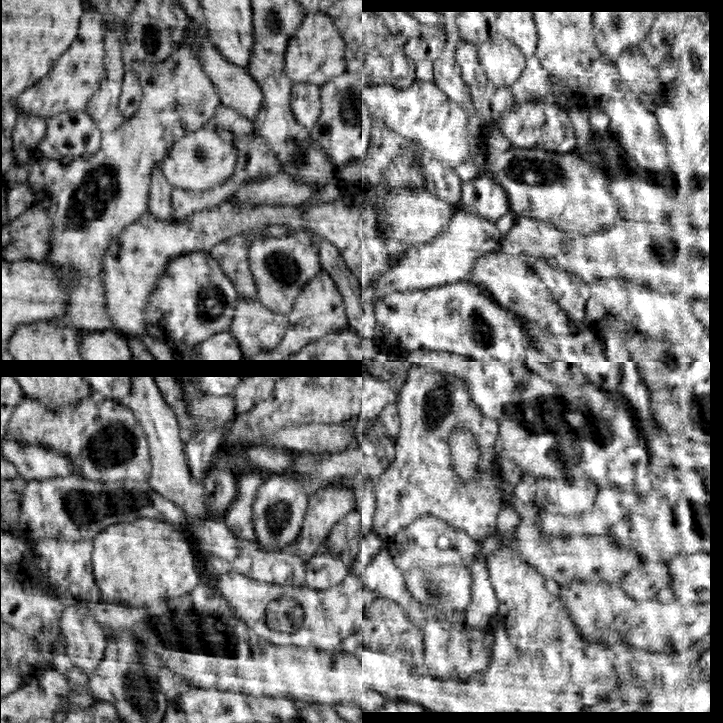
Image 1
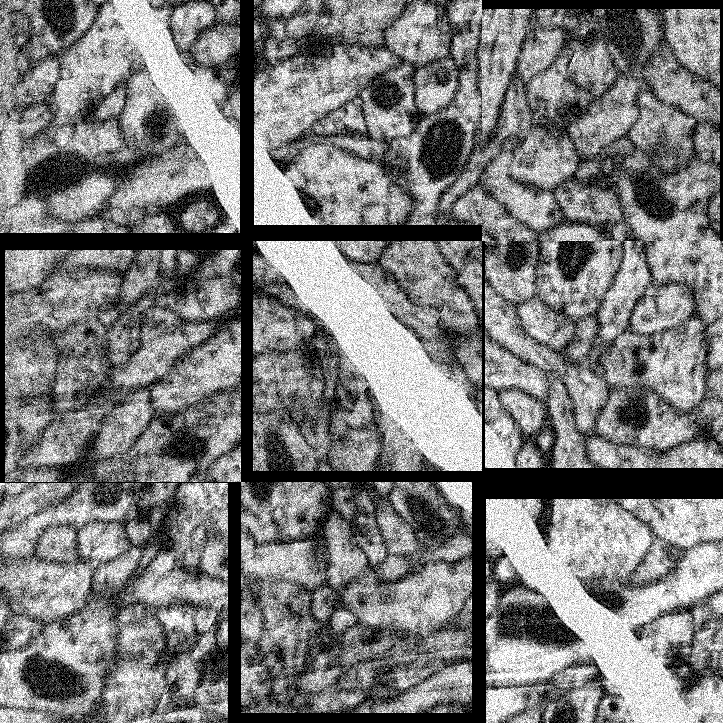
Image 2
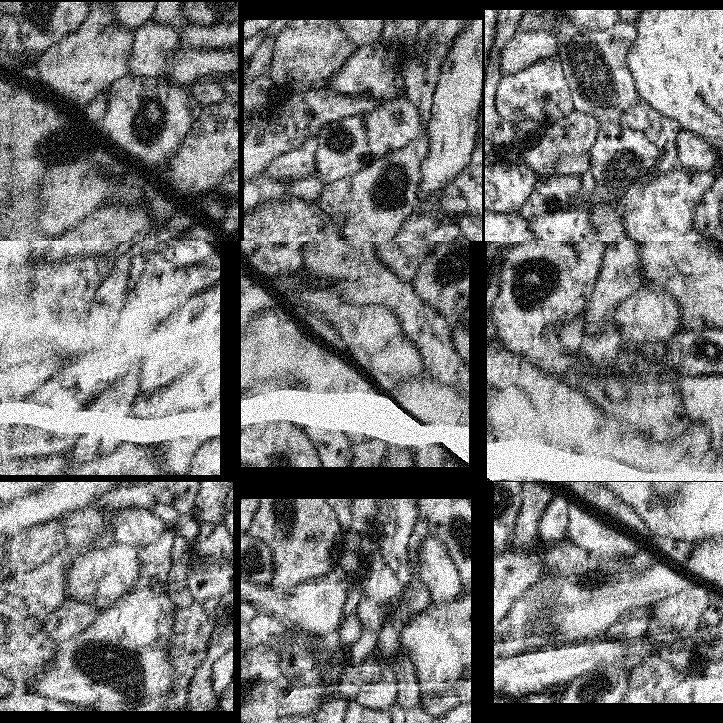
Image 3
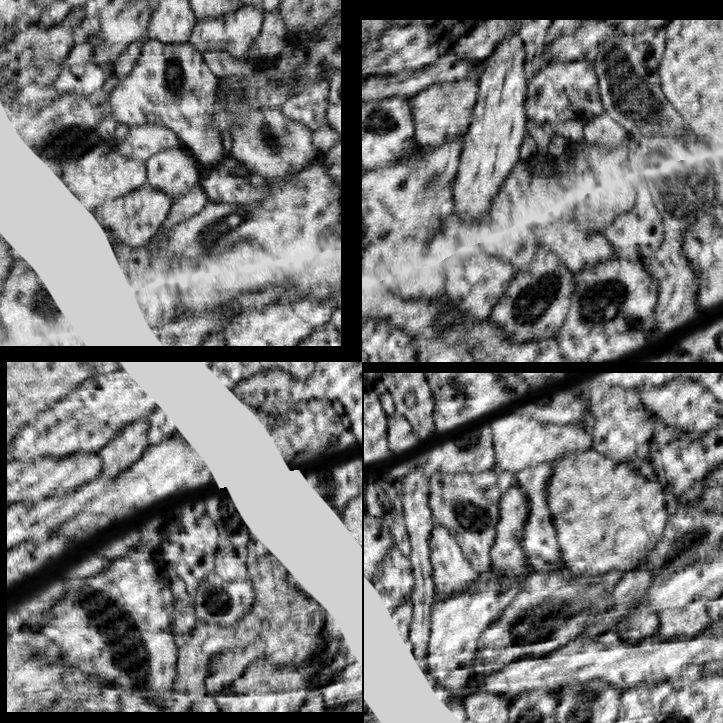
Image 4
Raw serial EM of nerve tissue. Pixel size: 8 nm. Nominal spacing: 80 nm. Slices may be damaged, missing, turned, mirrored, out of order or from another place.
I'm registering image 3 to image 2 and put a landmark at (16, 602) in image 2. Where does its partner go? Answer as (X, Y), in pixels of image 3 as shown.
(59, 589)

